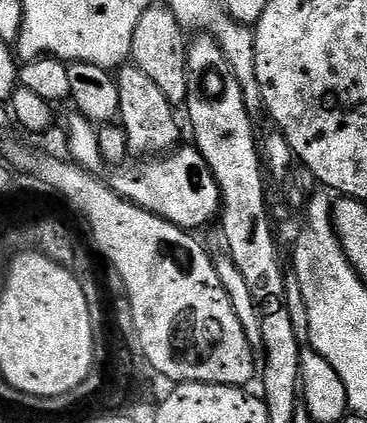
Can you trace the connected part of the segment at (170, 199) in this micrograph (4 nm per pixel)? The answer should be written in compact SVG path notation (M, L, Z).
M183 145L162 157L151 157L146 161L133 163L112 170L115 172L109 178L109 186L122 199L128 199L130 203L135 203L189 232L194 232L195 227L205 226L207 219L214 215L216 218L220 214L219 186L205 157L201 157L201 153L193 145Z

